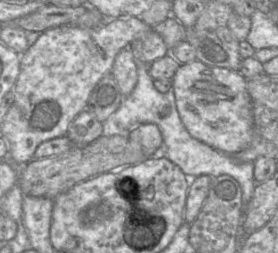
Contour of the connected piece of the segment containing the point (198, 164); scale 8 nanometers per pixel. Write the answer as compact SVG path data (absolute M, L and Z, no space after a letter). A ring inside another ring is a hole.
M136 60L136 64L137 64L137 73L138 73L138 80L136 86L134 87L133 91L129 95L123 98L119 108L113 114L111 114L107 120L114 121L115 124L118 123L121 126L121 130L125 131L126 133L129 133L137 129L142 124L146 124L146 123L156 124L161 131L163 141L161 146L157 149L157 151L155 151L151 155L151 158L158 159L164 157L170 160L175 165L177 165L182 170L182 172L190 179L196 178L201 175L209 175L212 177L218 177L220 175L229 175L233 177L239 183L242 190L242 198L243 198L244 214L245 214L245 206L247 206L249 200L251 199L250 195L251 193L253 193L256 187L256 182L253 176L254 163L253 162L239 163L233 159L233 157L231 156L232 154L226 154L224 152L216 150L208 146L207 144L193 138L187 132L186 128L182 124L182 121L179 117L175 105L173 90L171 89L167 93L160 93L159 91L157 91L153 86L153 79L150 77L148 73L148 67L150 64L145 64L138 60Z

